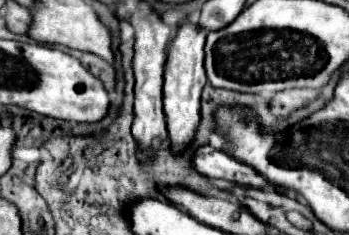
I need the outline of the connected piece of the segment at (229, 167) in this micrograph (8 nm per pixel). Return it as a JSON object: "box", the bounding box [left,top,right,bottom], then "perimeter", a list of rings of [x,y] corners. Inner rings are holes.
{"box":[195,145,289,193],"perimeter":[[[211,145],[199,147],[195,153],[195,169],[209,179],[225,179],[243,187],[253,187],[253,189],[267,189],[267,191],[277,191],[277,193],[289,193],[289,189],[283,189],[279,185],[271,185],[267,179],[263,179],[261,173],[257,173],[253,167],[237,161],[233,155],[215,149]]]}

